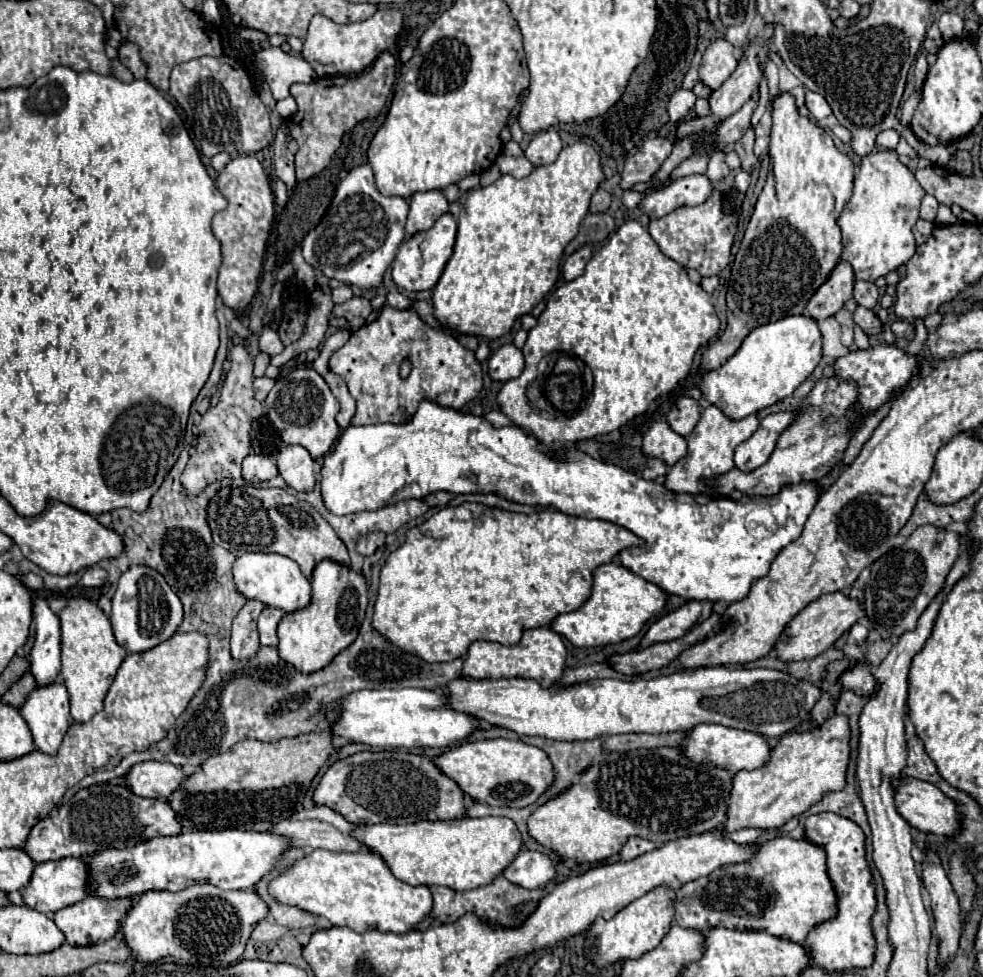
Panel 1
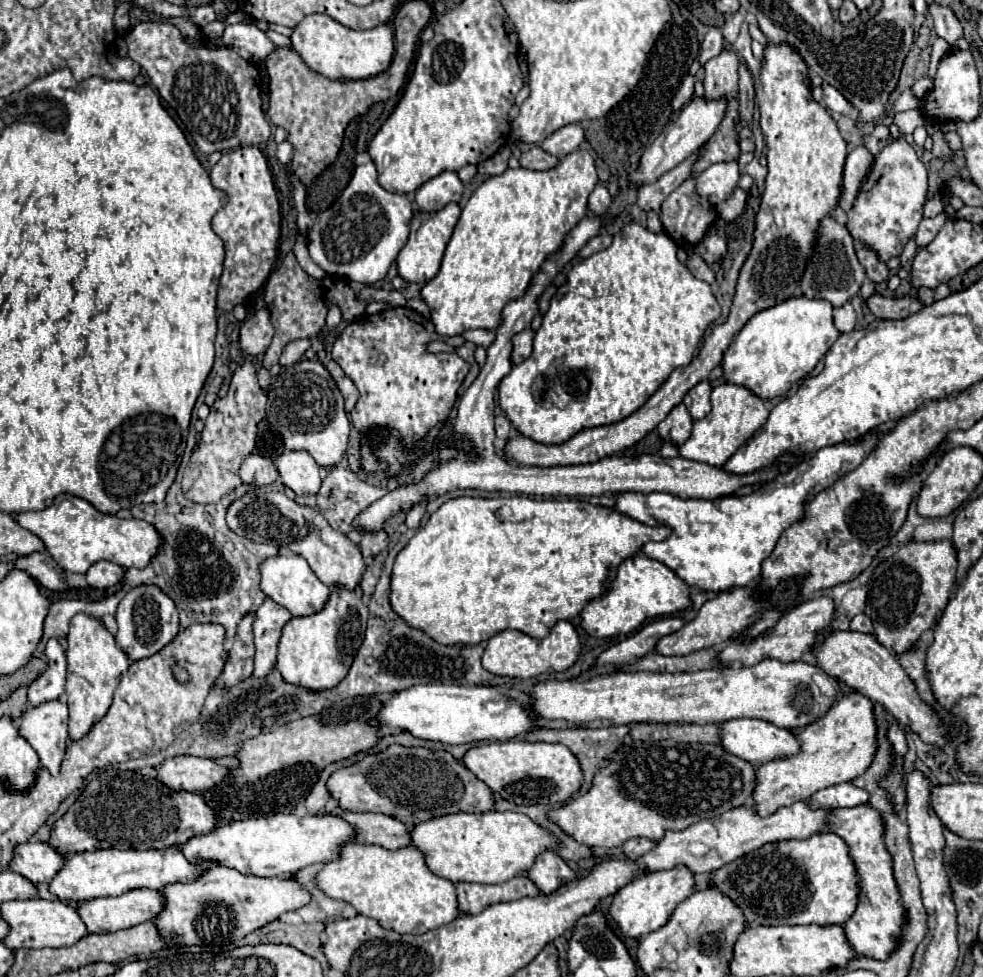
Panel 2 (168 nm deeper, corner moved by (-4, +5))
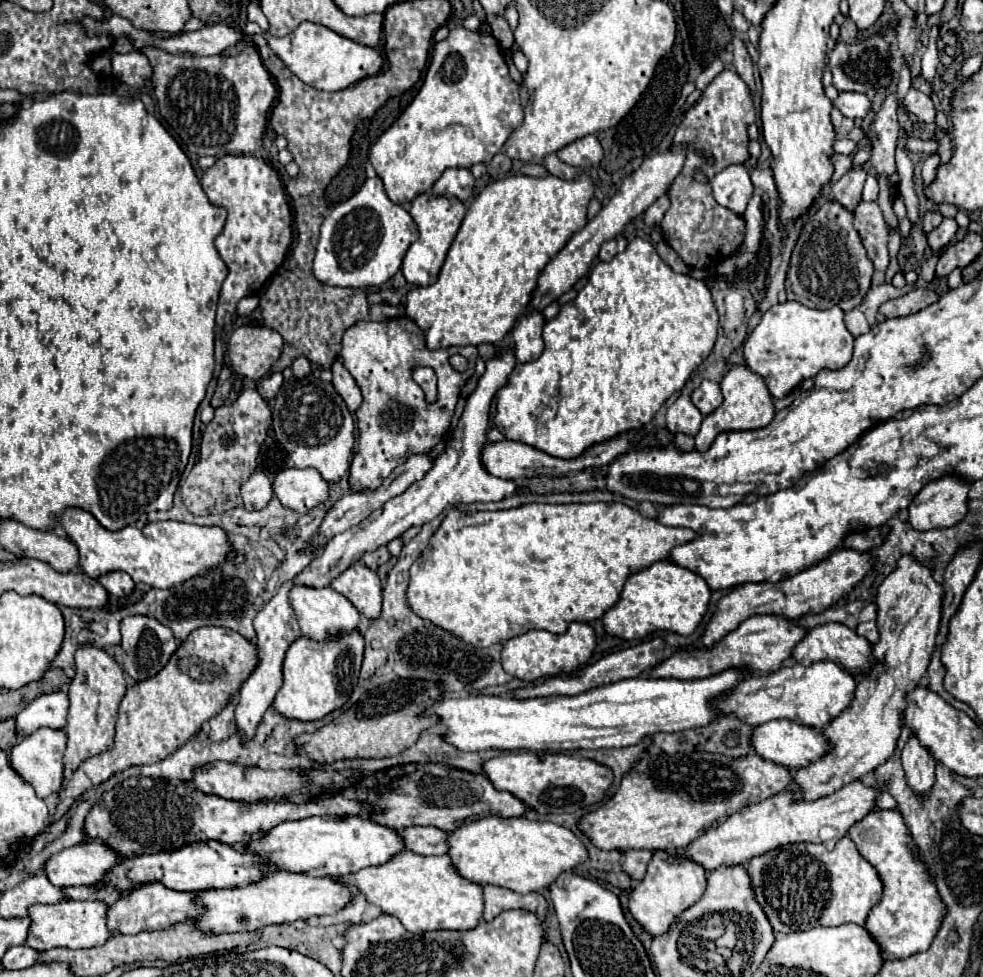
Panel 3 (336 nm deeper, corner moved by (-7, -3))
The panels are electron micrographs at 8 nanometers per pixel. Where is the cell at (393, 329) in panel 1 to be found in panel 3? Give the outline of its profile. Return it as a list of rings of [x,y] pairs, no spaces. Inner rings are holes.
[[[392,317],[382,323],[372,323],[372,321],[360,321],[354,327],[350,327],[344,337],[342,337],[342,349],[340,357],[344,367],[350,371],[354,381],[358,383],[362,391],[362,405],[356,411],[356,425],[358,425],[358,451],[352,457],[350,463],[350,487],[354,491],[364,491],[364,489],[378,489],[382,481],[398,467],[402,465],[408,457],[412,455],[424,455],[436,443],[442,439],[442,435],[448,431],[456,401],[460,397],[460,389],[466,385],[466,381],[474,375],[474,365],[478,351],[476,347],[448,347],[448,349],[438,349],[430,351],[426,347],[426,337],[424,331],[410,319],[410,317]],[[460,353],[462,357],[468,359],[468,369],[466,371],[456,371],[450,363],[448,357]],[[414,367],[432,367],[436,377],[438,377],[438,401],[434,405],[428,405],[424,399],[424,391],[420,391],[420,385],[412,379]]]

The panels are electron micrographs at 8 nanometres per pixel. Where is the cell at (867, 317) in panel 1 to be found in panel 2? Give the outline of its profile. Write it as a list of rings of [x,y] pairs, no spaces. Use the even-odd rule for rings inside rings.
[[[871,295],[867,299],[867,307],[877,319],[901,319],[917,313],[923,307],[923,303],[911,295],[903,295],[903,297]]]

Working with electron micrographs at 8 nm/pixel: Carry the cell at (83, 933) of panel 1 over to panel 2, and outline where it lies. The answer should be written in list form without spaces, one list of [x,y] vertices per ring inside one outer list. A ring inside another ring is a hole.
[[[131,889],[119,897],[99,897],[99,899],[89,899],[79,905],[79,917],[85,921],[89,933],[103,933],[103,931],[119,931],[119,929],[129,929],[135,927],[143,921],[149,921],[157,917],[165,907],[165,897],[161,891],[153,889]]]

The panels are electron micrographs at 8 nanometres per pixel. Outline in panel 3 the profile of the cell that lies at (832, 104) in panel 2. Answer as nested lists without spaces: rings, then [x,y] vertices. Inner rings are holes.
[[[838,93],[834,107],[848,119],[862,119],[870,109],[870,99],[862,93]]]

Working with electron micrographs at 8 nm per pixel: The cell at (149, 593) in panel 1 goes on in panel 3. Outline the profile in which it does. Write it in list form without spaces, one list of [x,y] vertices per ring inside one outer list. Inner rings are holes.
[[[128,615],[128,617],[122,619],[120,629],[122,629],[122,643],[120,643],[120,647],[126,651],[126,655],[122,655],[124,671],[134,681],[142,681],[142,679],[148,679],[148,677],[156,675],[168,663],[170,655],[178,649],[178,643],[176,643],[176,637],[174,637],[172,629],[168,629],[166,625],[160,625],[160,621],[156,621],[154,617]]]

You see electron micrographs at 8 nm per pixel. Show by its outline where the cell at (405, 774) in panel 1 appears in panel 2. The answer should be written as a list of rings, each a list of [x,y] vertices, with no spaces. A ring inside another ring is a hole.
[[[391,745],[381,753],[367,753],[363,761],[357,761],[349,767],[337,769],[329,783],[329,793],[337,801],[337,805],[345,811],[371,811],[371,813],[383,813],[397,817],[399,821],[405,821],[407,825],[417,825],[435,817],[443,817],[449,813],[485,813],[491,811],[495,805],[495,793],[481,781],[477,779],[459,759],[455,759],[447,751],[431,751],[425,747],[401,747],[401,745]]]

